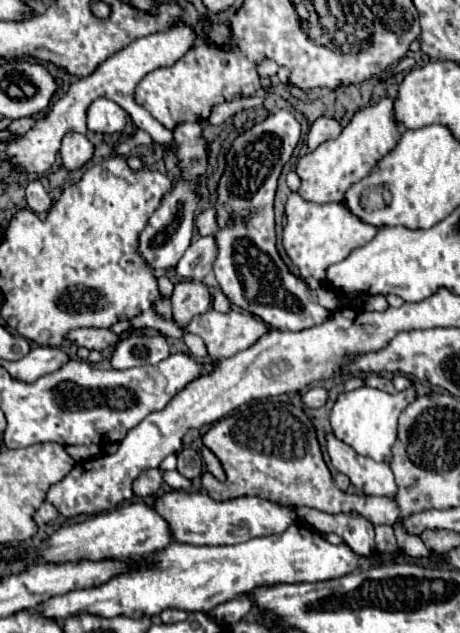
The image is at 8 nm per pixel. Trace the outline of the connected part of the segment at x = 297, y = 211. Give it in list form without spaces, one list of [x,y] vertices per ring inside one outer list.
[[[292,193],[286,203],[286,225],[282,233],[282,247],[294,261],[302,277],[314,277],[318,281],[324,281],[326,279],[324,273],[330,265],[348,257],[352,249],[358,249],[360,245],[372,241],[372,237],[376,237],[378,231],[380,227],[360,221],[360,217],[356,217],[344,203],[312,205],[310,201],[304,201],[298,193]]]

